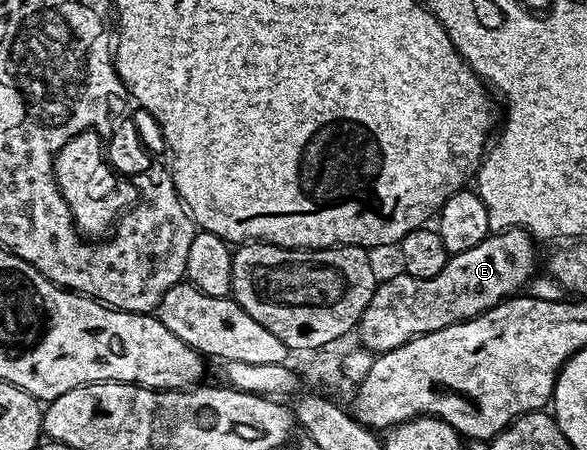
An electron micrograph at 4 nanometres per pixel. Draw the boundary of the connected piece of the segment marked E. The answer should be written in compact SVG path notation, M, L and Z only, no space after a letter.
M501 230L487 235L477 248L469 248L469 252L461 252L448 257L445 268L432 278L414 278L408 274L397 276L388 282L380 282L375 287L373 296L365 308L357 327L357 334L363 337L362 349L370 350L376 355L389 352L409 340L419 338L422 334L437 332L441 328L449 328L458 322L464 322L484 314L498 302L518 295L519 290L530 283L535 270L536 239L525 230Z

